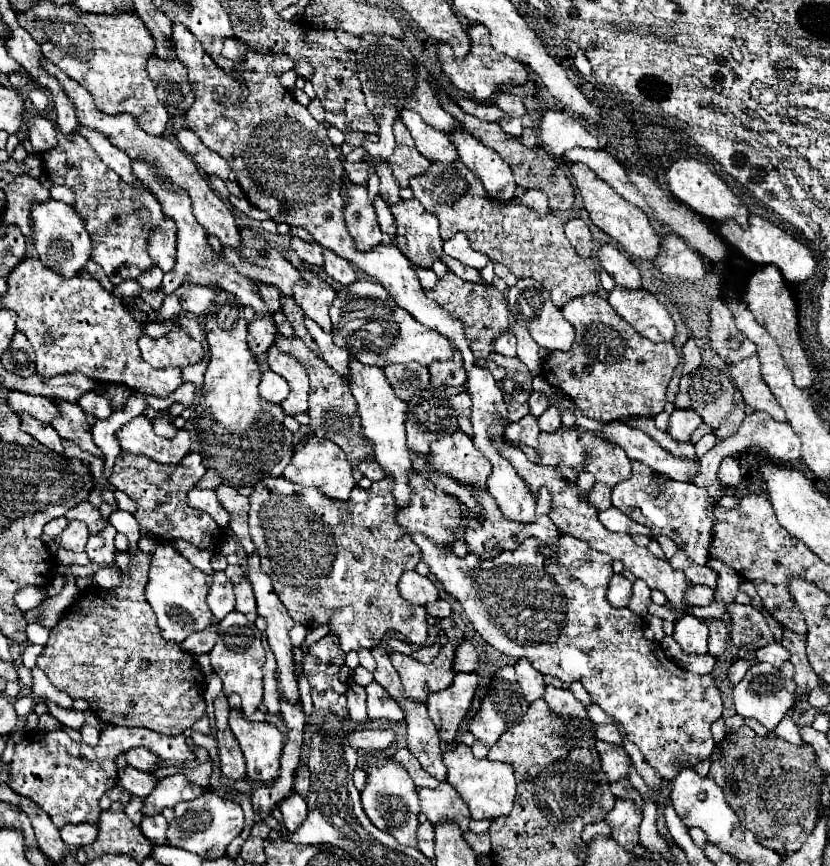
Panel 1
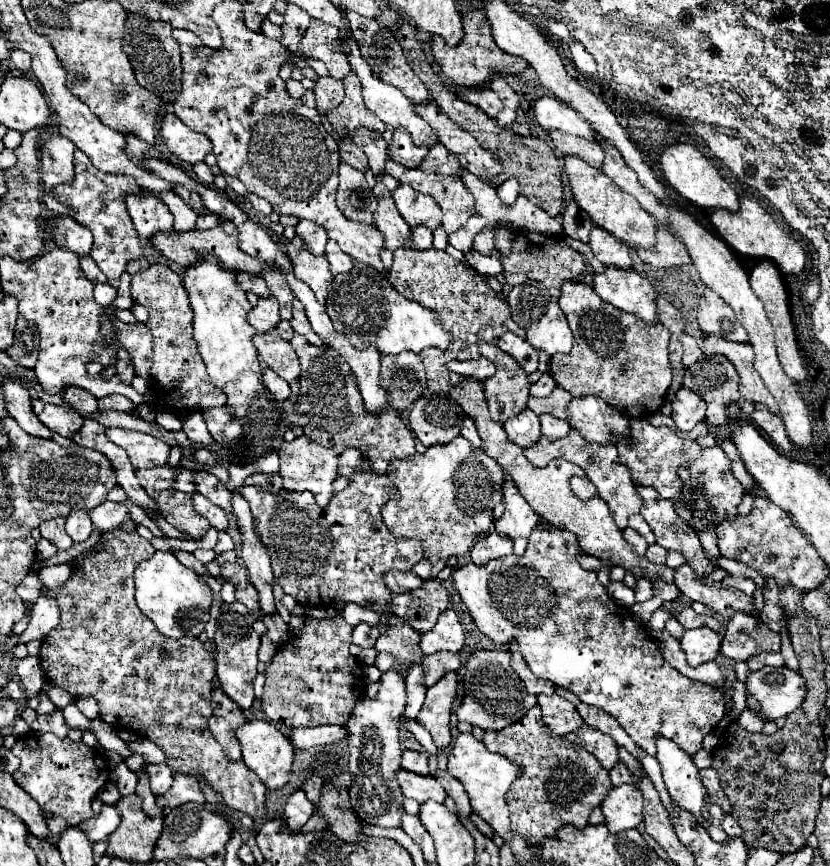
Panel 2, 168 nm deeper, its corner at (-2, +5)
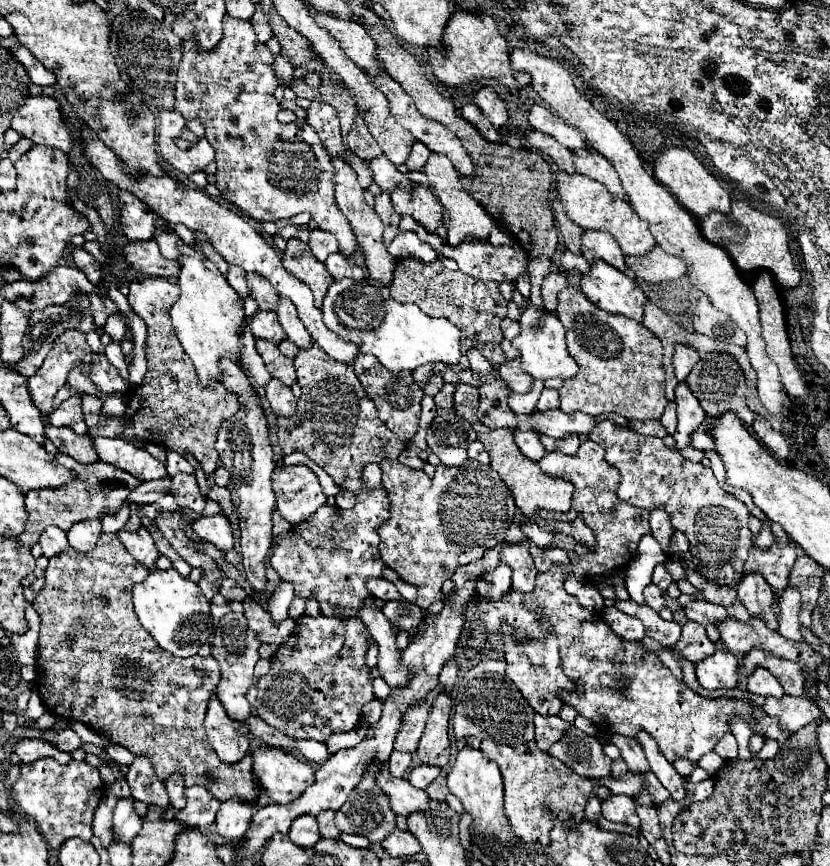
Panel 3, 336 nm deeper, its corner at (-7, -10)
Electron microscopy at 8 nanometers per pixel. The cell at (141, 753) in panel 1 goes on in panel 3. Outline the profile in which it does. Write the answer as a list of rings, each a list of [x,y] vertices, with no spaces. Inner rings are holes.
[[[65,727],[65,729],[57,731],[57,733],[41,731],[37,739],[41,739],[41,741],[53,745],[53,747],[59,749],[59,751],[67,751],[67,753],[75,751],[77,747],[81,747],[81,739],[79,739],[79,735],[77,735],[71,727]]]

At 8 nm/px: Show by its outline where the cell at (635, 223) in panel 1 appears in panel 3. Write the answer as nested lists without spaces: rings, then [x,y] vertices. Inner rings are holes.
[[[565,171],[557,173],[557,193],[559,193],[559,201],[567,213],[567,217],[571,221],[575,221],[579,227],[583,229],[601,229],[611,233],[619,247],[623,249],[625,255],[645,255],[653,245],[655,239],[649,231],[649,223],[645,223],[643,219],[637,217],[637,213],[633,211],[633,207],[623,199],[611,195],[607,191],[605,185],[585,177],[585,175],[569,175]]]

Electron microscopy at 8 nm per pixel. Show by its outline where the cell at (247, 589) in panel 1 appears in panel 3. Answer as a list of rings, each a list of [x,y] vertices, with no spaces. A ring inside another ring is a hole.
[[[247,601],[245,603],[245,617],[249,621],[249,627],[257,633],[261,643],[275,643],[281,645],[285,643],[295,629],[295,620],[287,617],[285,621],[277,623],[271,619],[271,615],[257,603],[257,601]]]

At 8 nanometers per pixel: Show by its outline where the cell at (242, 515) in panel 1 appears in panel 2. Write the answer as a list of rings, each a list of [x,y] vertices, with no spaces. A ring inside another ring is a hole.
[[[196,472],[194,482],[198,484],[198,492],[212,500],[216,506],[224,508],[232,514],[232,490],[226,488],[214,474],[210,472]]]

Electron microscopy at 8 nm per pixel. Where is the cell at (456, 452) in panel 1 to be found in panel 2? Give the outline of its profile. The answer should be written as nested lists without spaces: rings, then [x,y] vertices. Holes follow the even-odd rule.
[[[464,436],[448,444],[434,444],[424,454],[414,454],[404,460],[392,460],[388,476],[398,488],[398,494],[382,508],[382,518],[394,536],[420,538],[424,544],[424,556],[432,562],[432,576],[440,572],[450,556],[462,556],[474,544],[474,538],[486,534],[492,526],[492,508],[502,502],[504,472],[496,460],[486,456],[484,450],[474,448]]]

